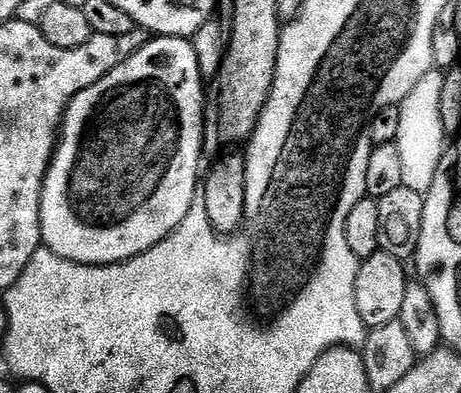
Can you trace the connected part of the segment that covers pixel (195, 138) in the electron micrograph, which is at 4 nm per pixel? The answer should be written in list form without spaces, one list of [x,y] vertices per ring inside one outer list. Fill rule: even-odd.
[[[162,36],[152,37],[145,45],[140,48],[133,56],[129,56],[129,60],[122,62],[117,68],[113,68],[113,72],[109,72],[101,80],[97,80],[97,84],[93,84],[89,88],[85,88],[85,92],[81,92],[67,109],[67,115],[63,118],[63,125],[58,143],[55,147],[55,157],[51,160],[51,167],[47,170],[47,178],[43,182],[43,195],[41,196],[41,228],[43,229],[42,245],[46,249],[51,250],[58,258],[64,258],[70,262],[79,262],[82,266],[112,266],[115,262],[128,262],[129,259],[135,258],[139,254],[145,253],[149,248],[153,248],[161,240],[165,240],[175,231],[181,224],[181,220],[185,220],[185,216],[189,212],[189,208],[193,204],[193,196],[197,193],[197,187],[201,182],[201,170],[199,174],[199,158],[204,157],[203,153],[203,112],[205,109],[205,79],[203,73],[199,70],[197,64],[197,52],[195,51],[194,41],[186,38],[164,38]]]

